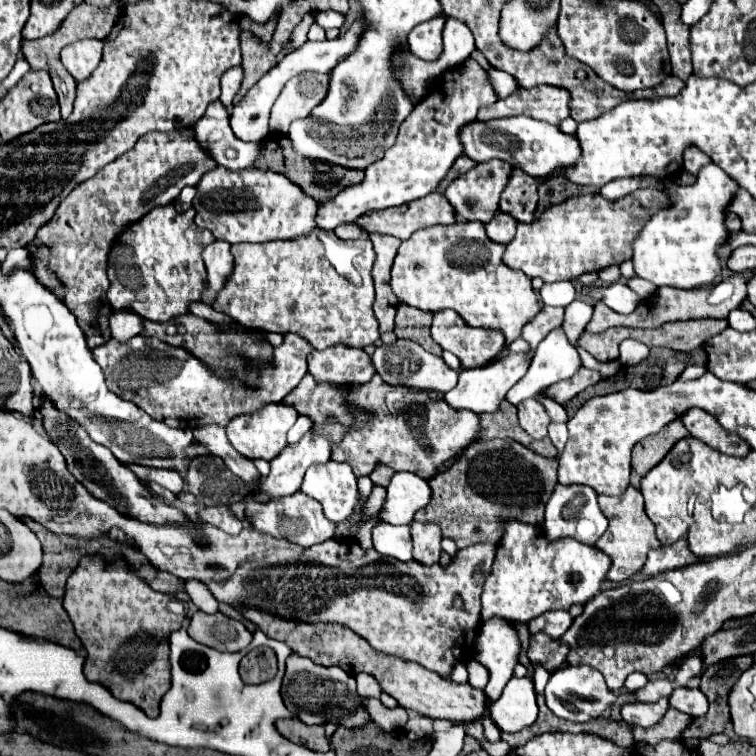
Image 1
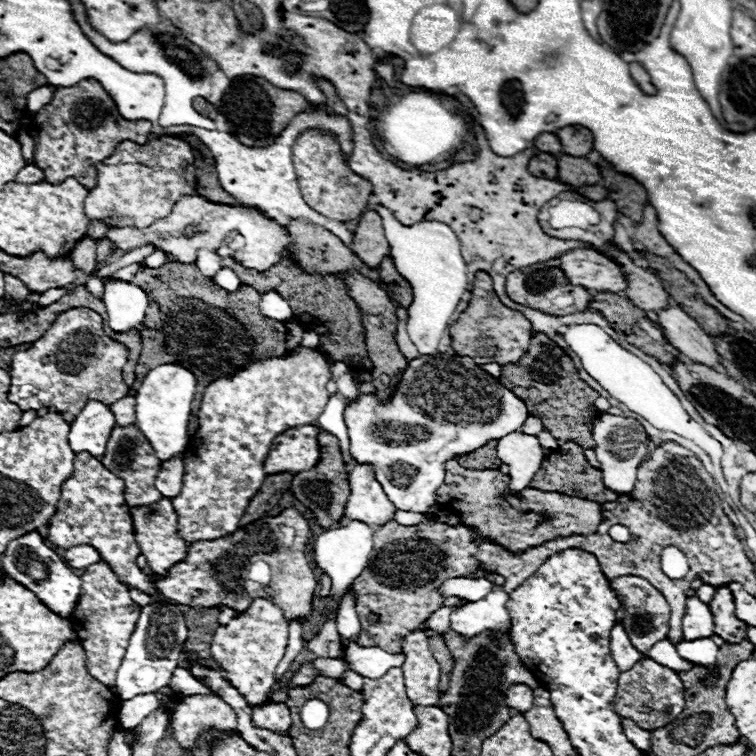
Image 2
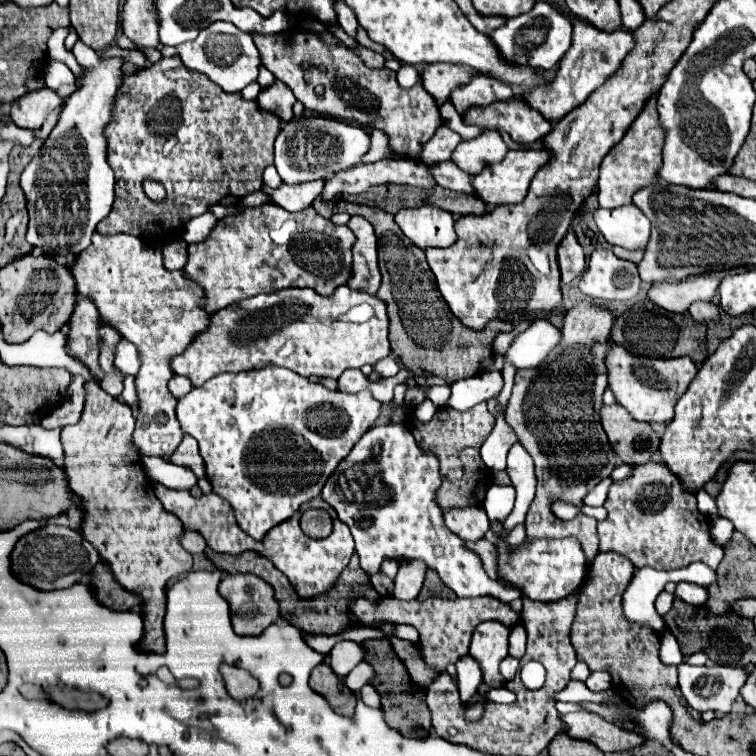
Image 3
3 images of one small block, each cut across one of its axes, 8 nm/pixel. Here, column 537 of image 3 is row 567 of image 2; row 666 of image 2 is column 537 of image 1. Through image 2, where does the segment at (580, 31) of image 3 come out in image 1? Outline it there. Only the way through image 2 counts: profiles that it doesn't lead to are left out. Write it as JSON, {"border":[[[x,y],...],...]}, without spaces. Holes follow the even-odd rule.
{"border":[[[538,86],[530,90],[520,88],[514,94],[510,94],[506,100],[498,100],[490,106],[480,106],[478,118],[488,120],[488,118],[526,114],[558,126],[564,118],[570,116],[568,102],[570,102],[570,94],[562,88],[554,88],[554,86]]]}

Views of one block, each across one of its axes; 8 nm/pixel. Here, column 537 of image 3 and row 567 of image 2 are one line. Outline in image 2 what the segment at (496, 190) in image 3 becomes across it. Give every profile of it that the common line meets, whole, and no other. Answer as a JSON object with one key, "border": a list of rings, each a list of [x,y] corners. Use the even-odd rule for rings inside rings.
{"border":[[[162,498],[160,502],[156,502],[152,506],[130,508],[130,510],[132,510],[132,522],[136,522],[136,542],[138,542],[140,550],[142,550],[142,554],[146,556],[152,574],[166,576],[170,572],[170,568],[176,566],[178,562],[184,562],[184,558],[188,554],[186,540],[176,530],[178,516],[176,516],[170,500]]]}

